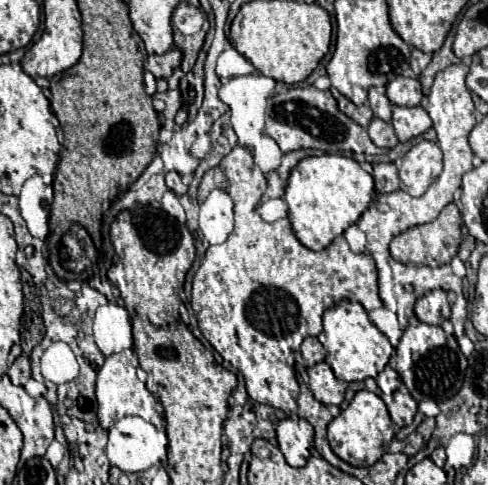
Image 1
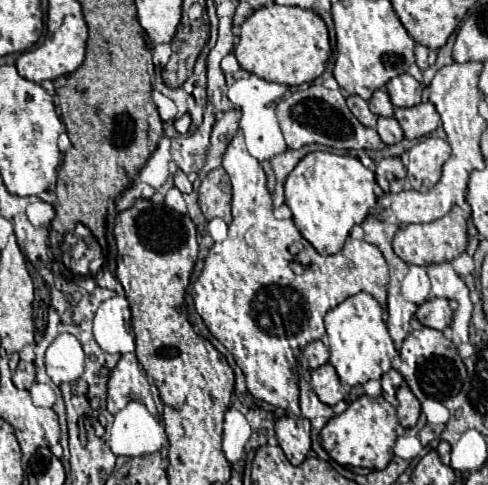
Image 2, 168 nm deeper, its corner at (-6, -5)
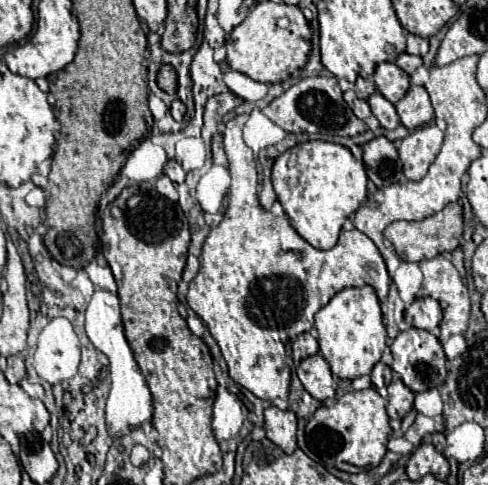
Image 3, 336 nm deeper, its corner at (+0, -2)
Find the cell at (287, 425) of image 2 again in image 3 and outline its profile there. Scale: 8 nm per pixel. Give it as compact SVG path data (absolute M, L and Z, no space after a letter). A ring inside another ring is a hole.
M277 407L265 409L265 431L267 437L281 447L285 453L293 453L297 449L297 417L293 411L281 411Z

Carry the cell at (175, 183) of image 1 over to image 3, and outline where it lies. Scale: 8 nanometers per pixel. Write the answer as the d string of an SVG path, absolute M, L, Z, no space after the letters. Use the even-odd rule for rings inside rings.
M167 161L165 165L165 175L173 181L173 183L183 183L185 181L185 171L177 161Z

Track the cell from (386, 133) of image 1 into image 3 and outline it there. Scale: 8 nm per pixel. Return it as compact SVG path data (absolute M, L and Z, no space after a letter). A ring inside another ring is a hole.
M375 91L373 95L369 95L367 101L369 101L369 105L371 105L373 115L379 119L381 127L385 127L385 129L395 129L395 127L401 123L399 115L397 115L397 111L395 111L395 105L389 103L381 93Z

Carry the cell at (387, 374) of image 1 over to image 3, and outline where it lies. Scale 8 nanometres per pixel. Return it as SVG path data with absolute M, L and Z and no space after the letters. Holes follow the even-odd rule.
M381 361L375 365L375 369L373 369L373 373L371 373L373 387L375 387L383 397L387 397L387 385L389 385L389 381L391 381L391 375L393 375L393 371L391 371L385 363L381 363Z

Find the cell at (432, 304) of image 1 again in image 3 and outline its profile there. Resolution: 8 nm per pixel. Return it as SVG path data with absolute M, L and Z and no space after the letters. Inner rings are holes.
M421 297L421 299L415 299L405 315L411 319L411 325L417 327L417 329L425 329L425 331L431 331L435 329L441 319L443 319L443 313L441 313L441 307L435 299L429 299L429 297Z

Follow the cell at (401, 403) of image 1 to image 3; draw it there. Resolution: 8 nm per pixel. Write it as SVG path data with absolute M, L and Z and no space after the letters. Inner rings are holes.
M393 379L387 387L389 391L389 405L387 405L387 415L391 419L403 419L411 409L413 409L413 393L403 385L401 379Z

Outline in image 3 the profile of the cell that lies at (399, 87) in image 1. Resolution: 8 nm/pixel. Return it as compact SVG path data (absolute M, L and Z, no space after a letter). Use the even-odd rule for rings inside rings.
M379 63L373 73L373 79L377 91L391 103L397 103L411 85L409 75L403 69L399 69L395 63Z

